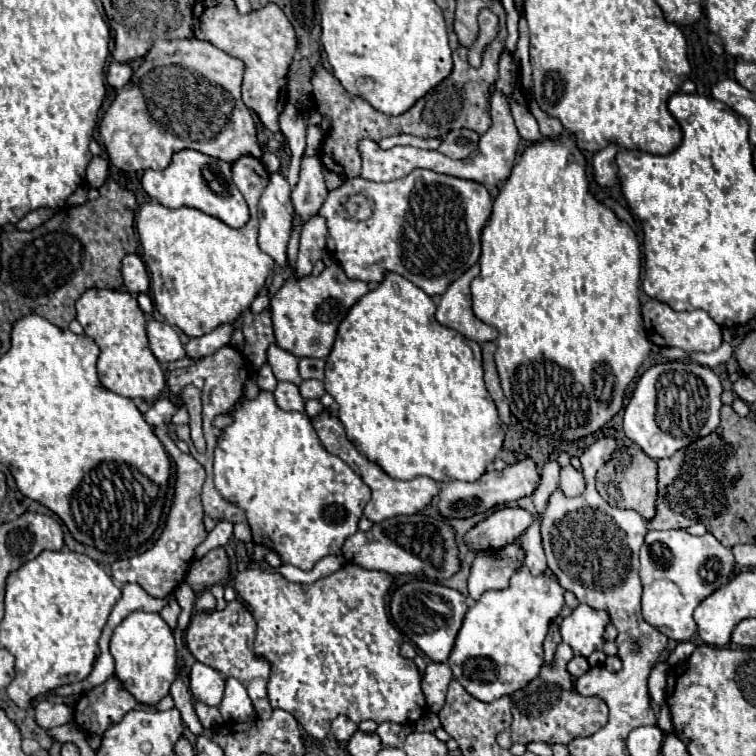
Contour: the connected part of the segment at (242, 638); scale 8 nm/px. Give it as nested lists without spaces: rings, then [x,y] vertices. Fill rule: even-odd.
[[[230,601],[222,611],[194,611],[186,629],[186,645],[200,663],[224,673],[224,677],[238,679],[246,687],[258,717],[268,719],[272,715],[272,707],[266,693],[270,663],[254,653],[254,635],[256,621],[250,611],[240,601]]]

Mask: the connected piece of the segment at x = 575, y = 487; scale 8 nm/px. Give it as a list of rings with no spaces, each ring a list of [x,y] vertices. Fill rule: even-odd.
[[[566,465],[562,467],[560,471],[560,487],[566,495],[574,497],[578,493],[584,491],[584,479],[582,479],[582,473],[578,473],[572,465]]]

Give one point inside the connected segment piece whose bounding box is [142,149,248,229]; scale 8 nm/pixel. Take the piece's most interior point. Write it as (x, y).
(193, 179)

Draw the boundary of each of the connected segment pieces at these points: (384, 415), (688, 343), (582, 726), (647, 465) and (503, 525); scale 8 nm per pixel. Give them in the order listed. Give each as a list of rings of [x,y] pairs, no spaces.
[[[384,273],[384,279],[378,283],[378,287],[370,289],[364,297],[360,297],[348,311],[348,315],[342,319],[342,323],[338,325],[338,333],[336,333],[336,341],[332,347],[332,353],[326,359],[326,391],[334,397],[334,401],[340,405],[340,421],[346,427],[346,433],[350,437],[350,441],[360,449],[360,453],[364,453],[370,461],[378,463],[390,477],[394,479],[414,479],[420,475],[432,477],[434,481],[476,481],[486,467],[492,463],[492,459],[498,455],[498,451],[502,449],[502,441],[504,435],[496,435],[498,431],[502,431],[502,421],[498,417],[498,409],[484,385],[484,369],[482,369],[482,353],[480,353],[480,345],[472,339],[462,337],[458,331],[442,327],[436,319],[436,305],[434,301],[414,283],[410,283],[406,277],[398,275],[398,273]]]
[[[648,299],[642,305],[642,315],[644,315],[644,327],[646,327],[646,333],[650,335],[650,341],[660,347],[668,345],[668,347],[682,347],[686,351],[714,351],[722,345],[722,327],[714,323],[710,315],[702,309],[674,311],[670,305],[658,299]]]
[[[560,643],[556,647],[554,659],[550,665],[542,665],[536,679],[532,679],[526,687],[518,689],[512,695],[512,725],[498,733],[498,745],[502,749],[510,749],[514,743],[548,743],[548,745],[568,745],[576,737],[588,737],[596,733],[608,721],[608,707],[600,697],[584,697],[576,693],[572,683],[572,675],[568,673],[566,665],[574,657],[574,651]]]
[[[624,439],[606,465],[596,473],[596,489],[608,505],[618,509],[634,509],[644,519],[652,519],[656,509],[656,461],[644,455],[634,441]]]
[[[500,507],[466,533],[466,543],[472,547],[472,551],[488,547],[500,549],[526,531],[532,521],[532,513],[522,507]]]

